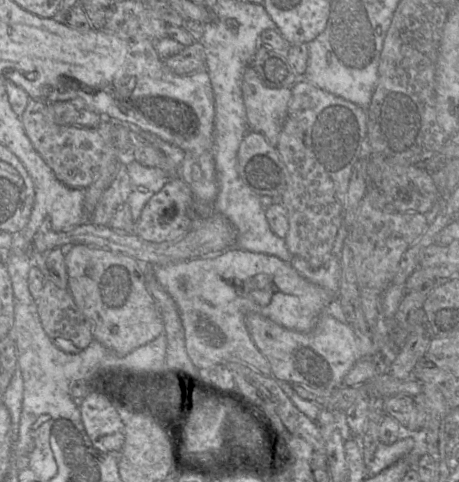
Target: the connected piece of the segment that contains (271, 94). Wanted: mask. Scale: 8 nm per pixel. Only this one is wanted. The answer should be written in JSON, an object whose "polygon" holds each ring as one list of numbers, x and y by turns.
{"polygon":[[249,65,242,79,242,94,249,129,261,133,270,145,277,147,292,97,291,88,266,87]]}

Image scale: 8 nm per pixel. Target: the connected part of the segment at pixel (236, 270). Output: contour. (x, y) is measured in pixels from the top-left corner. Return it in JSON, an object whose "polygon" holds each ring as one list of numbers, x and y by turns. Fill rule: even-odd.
{"polygon":[[238,247,230,248,220,254,207,257,207,258,192,259,192,260,182,261,176,264,170,264,165,266,153,266,153,272,159,284,172,297,172,299,174,300,177,306,180,319,185,332,186,352,189,358,191,359,192,363,198,369,211,369,221,363,228,363,229,361,241,361,246,365,250,366,251,368,255,369,256,371,258,371,259,373,263,374,264,376,271,376,272,372,271,372,271,366,269,361,256,347,255,343,253,342,247,330,247,327,245,324,245,318,247,314,258,313,286,329,305,333,305,332,311,331,314,328,317,322,317,319,321,315,321,313,323,313,326,310,327,306,331,303,333,299,337,298,336,296,331,295,329,292,327,292,323,288,304,279,292,267,291,263,282,261,276,256,249,252,249,251,240,249]]}

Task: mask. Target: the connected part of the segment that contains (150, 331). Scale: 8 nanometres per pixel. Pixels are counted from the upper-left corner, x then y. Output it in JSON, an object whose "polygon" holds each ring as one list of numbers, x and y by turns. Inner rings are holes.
{"polygon":[[74,245,70,248,67,248,67,251,65,253,65,265,68,274,68,291,72,295,80,311,90,321,94,339,100,342,103,346,105,346,110,352,118,356,126,356,135,349,148,344,149,342,159,337,161,334,164,334,164,324,160,312,155,304,153,297,151,296,146,287,145,266,152,265,143,265,133,257,122,253,111,252,101,248,89,247,86,245]]}

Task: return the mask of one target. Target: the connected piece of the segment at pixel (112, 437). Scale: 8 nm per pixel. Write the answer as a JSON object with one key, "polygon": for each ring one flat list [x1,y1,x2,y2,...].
{"polygon":[[97,387,80,404,82,422,93,447,101,453,119,453,125,442,125,424,118,413,120,401,112,391]]}

